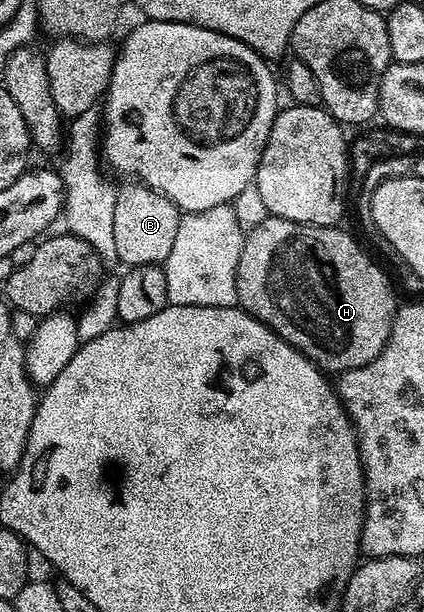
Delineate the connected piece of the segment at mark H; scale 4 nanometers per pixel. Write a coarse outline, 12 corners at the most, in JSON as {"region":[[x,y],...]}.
{"region":[[268,216],[238,306],[319,370],[374,360],[389,276],[338,226]]}

